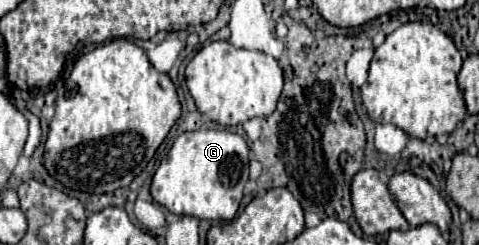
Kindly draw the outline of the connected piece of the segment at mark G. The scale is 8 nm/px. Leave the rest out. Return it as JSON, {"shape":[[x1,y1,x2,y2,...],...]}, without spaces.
{"shape":[[226,130,184,132,174,140,166,160,160,162,152,178,150,194,158,204,168,208,172,214,186,214,186,216,194,216,200,220,202,218,204,220,232,220,238,212,244,184,248,182,248,162,242,156,248,156,248,146,246,146,246,140,234,132,226,132]]}

